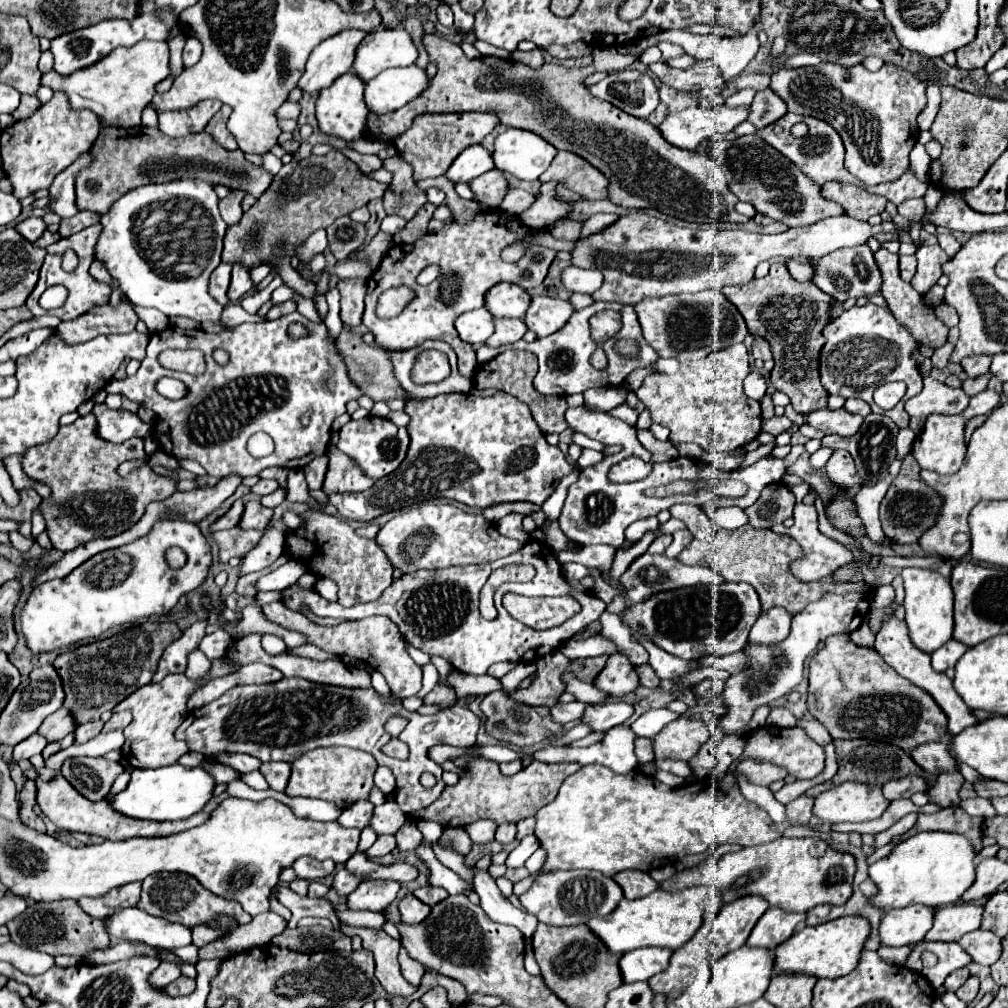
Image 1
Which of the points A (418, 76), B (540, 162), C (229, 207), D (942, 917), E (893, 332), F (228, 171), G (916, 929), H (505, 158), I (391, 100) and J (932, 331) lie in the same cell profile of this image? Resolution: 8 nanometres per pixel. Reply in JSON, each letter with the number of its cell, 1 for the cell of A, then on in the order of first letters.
{"A":1,"B":2,"C":3,"D":4,"E":5,"F":6,"G":7,"H":2,"I":1,"J":8}

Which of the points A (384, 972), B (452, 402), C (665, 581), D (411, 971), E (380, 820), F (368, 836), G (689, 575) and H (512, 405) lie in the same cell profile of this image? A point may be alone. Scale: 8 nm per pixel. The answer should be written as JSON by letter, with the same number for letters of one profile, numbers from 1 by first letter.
{"A":1,"B":2,"C":3,"D":4,"E":5,"F":6,"G":3,"H":2}

